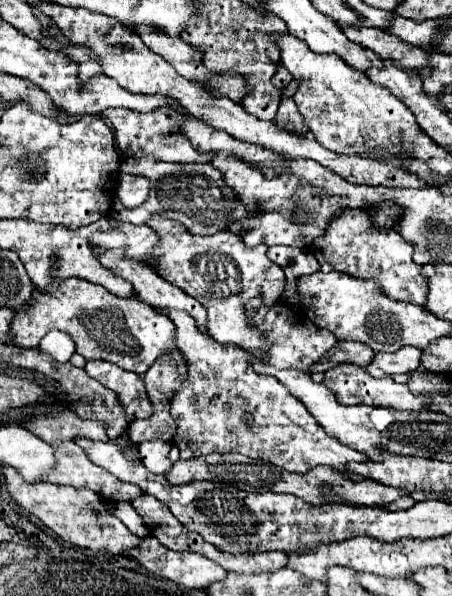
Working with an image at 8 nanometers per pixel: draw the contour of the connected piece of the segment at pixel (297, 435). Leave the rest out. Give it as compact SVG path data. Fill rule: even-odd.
M157 310L159 314L169 316L175 324L175 340L177 348L185 354L189 362L189 380L183 384L183 388L175 394L171 404L171 414L177 420L177 436L173 442L181 450L181 460L205 456L211 452L237 452L243 456L249 456L253 460L271 462L287 472L295 474L307 474L315 466L331 466L347 480L357 480L355 474L347 470L349 462L365 462L365 454L337 442L337 438L325 434L321 426L317 426L315 418L303 406L301 400L297 400L277 378L269 374L257 374L255 370L249 370L249 354L245 350L237 350L237 346L221 346L219 342L213 342L213 338L205 338L201 330L197 330L197 324L193 322L191 314L185 314L183 310ZM253 418L253 426L249 428L247 422Z

